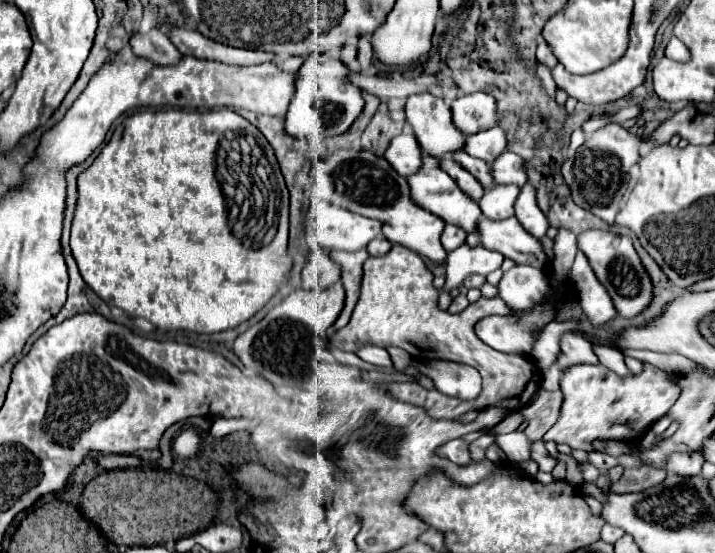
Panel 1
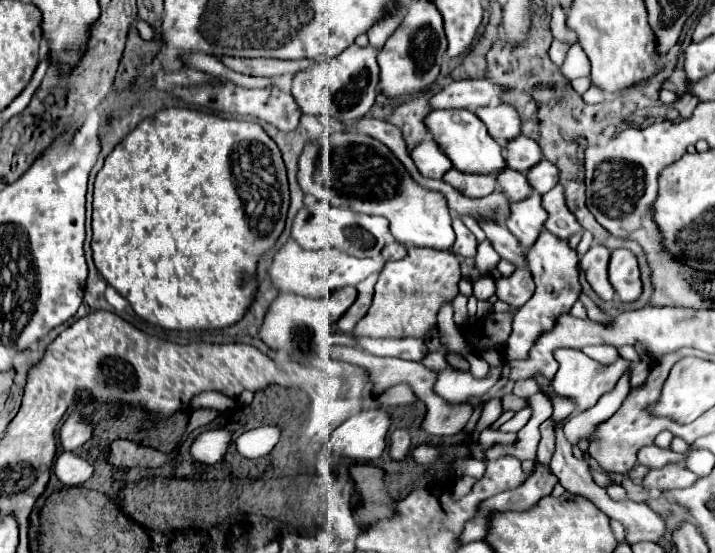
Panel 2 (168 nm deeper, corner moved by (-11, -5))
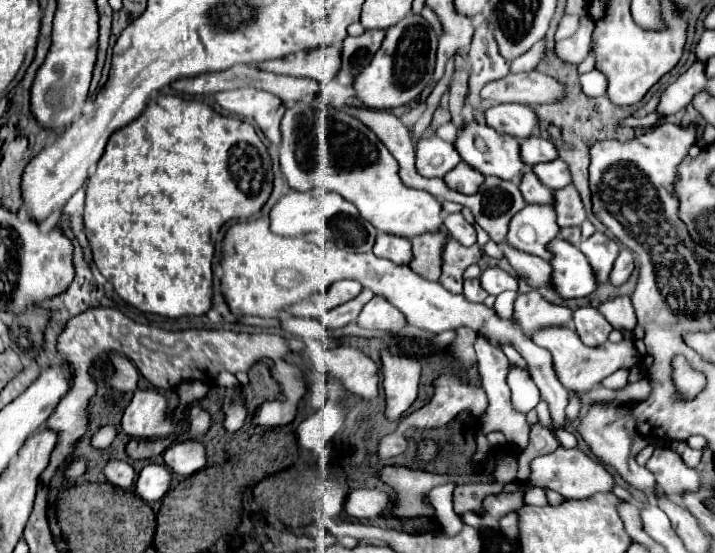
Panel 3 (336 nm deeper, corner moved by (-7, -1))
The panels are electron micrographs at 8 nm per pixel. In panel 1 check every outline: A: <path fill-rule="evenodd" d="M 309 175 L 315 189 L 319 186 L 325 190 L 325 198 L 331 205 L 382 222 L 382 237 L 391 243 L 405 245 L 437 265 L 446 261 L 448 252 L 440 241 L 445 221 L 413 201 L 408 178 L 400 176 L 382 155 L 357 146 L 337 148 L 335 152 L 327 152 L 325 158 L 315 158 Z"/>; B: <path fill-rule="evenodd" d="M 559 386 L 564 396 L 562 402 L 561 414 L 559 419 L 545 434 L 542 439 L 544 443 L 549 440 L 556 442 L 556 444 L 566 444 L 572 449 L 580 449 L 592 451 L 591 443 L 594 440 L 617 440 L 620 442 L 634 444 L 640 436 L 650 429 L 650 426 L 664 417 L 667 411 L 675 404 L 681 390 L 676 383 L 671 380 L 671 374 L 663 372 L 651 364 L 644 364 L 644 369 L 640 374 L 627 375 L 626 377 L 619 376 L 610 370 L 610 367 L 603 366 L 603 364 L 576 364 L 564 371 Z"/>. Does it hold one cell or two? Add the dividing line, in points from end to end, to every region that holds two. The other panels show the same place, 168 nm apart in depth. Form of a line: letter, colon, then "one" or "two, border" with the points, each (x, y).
A: one
B: one

